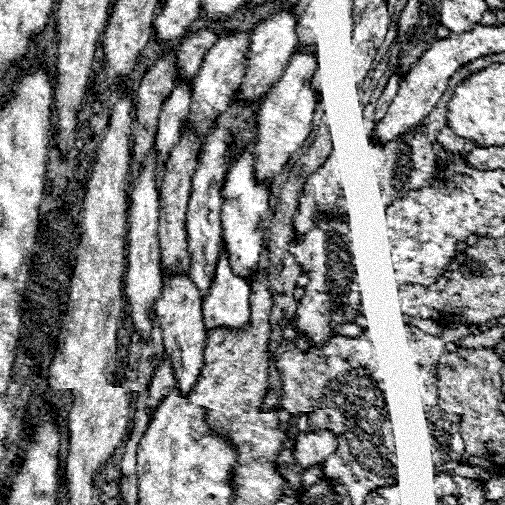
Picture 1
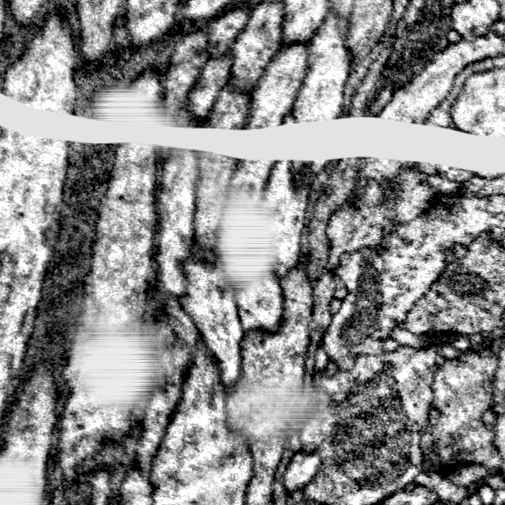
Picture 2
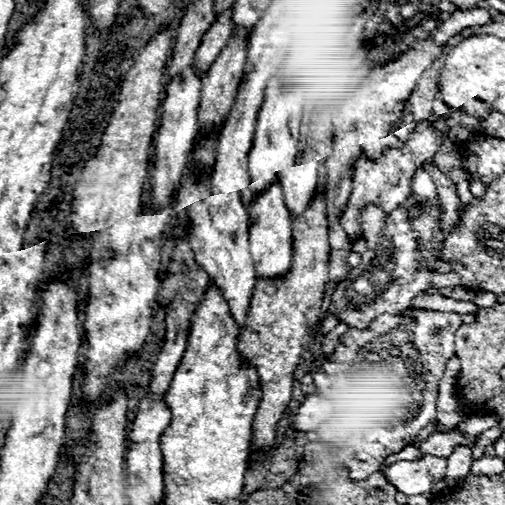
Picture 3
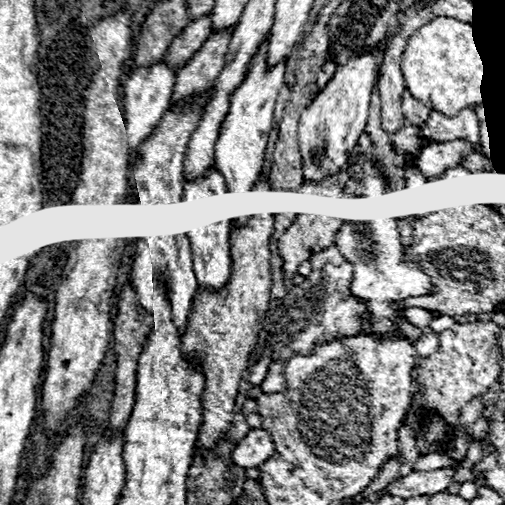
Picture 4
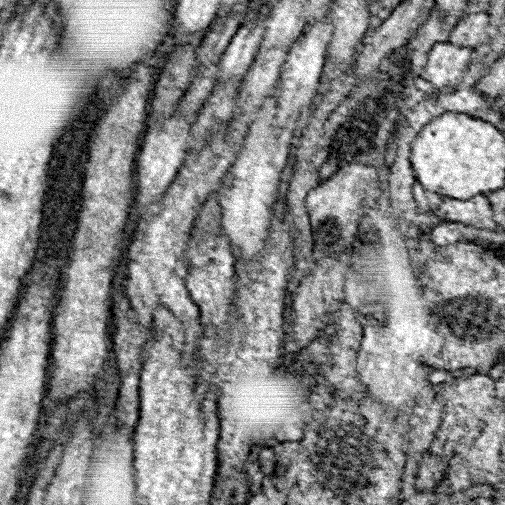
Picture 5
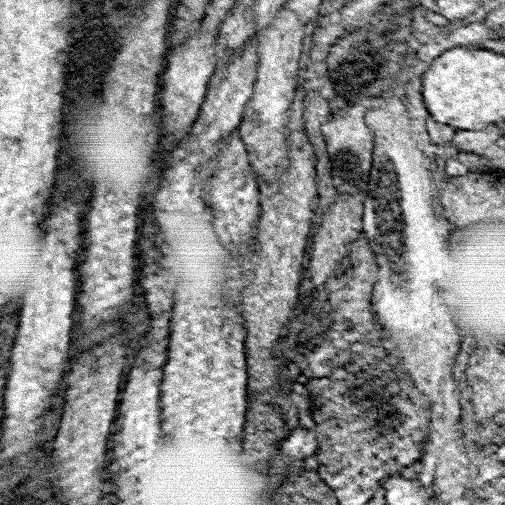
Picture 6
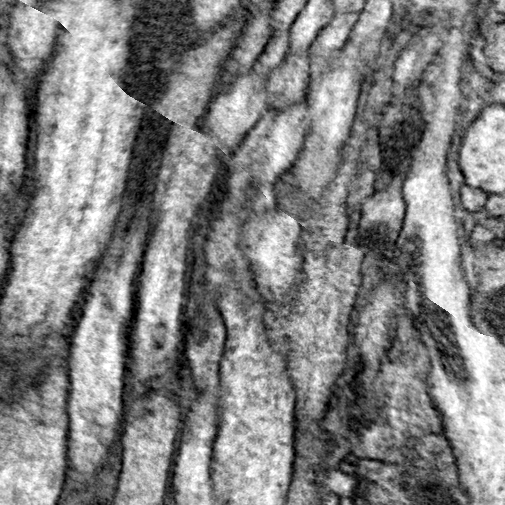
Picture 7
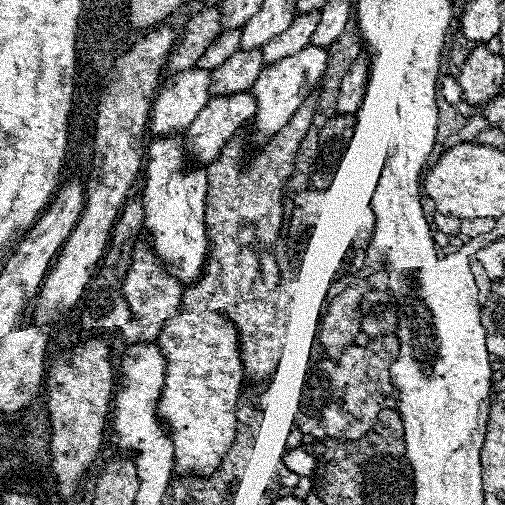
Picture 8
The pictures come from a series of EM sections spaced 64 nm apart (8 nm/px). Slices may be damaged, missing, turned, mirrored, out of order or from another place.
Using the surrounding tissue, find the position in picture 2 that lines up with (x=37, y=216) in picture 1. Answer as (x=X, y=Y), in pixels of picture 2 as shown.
(x=54, y=210)

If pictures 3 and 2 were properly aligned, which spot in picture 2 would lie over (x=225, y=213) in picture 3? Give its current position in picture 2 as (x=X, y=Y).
(x=206, y=259)

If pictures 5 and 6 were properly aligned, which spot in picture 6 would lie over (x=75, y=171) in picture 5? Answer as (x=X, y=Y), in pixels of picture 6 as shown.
(x=88, y=116)

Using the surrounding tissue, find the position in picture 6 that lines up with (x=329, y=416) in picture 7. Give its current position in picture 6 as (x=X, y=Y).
(x=279, y=344)

